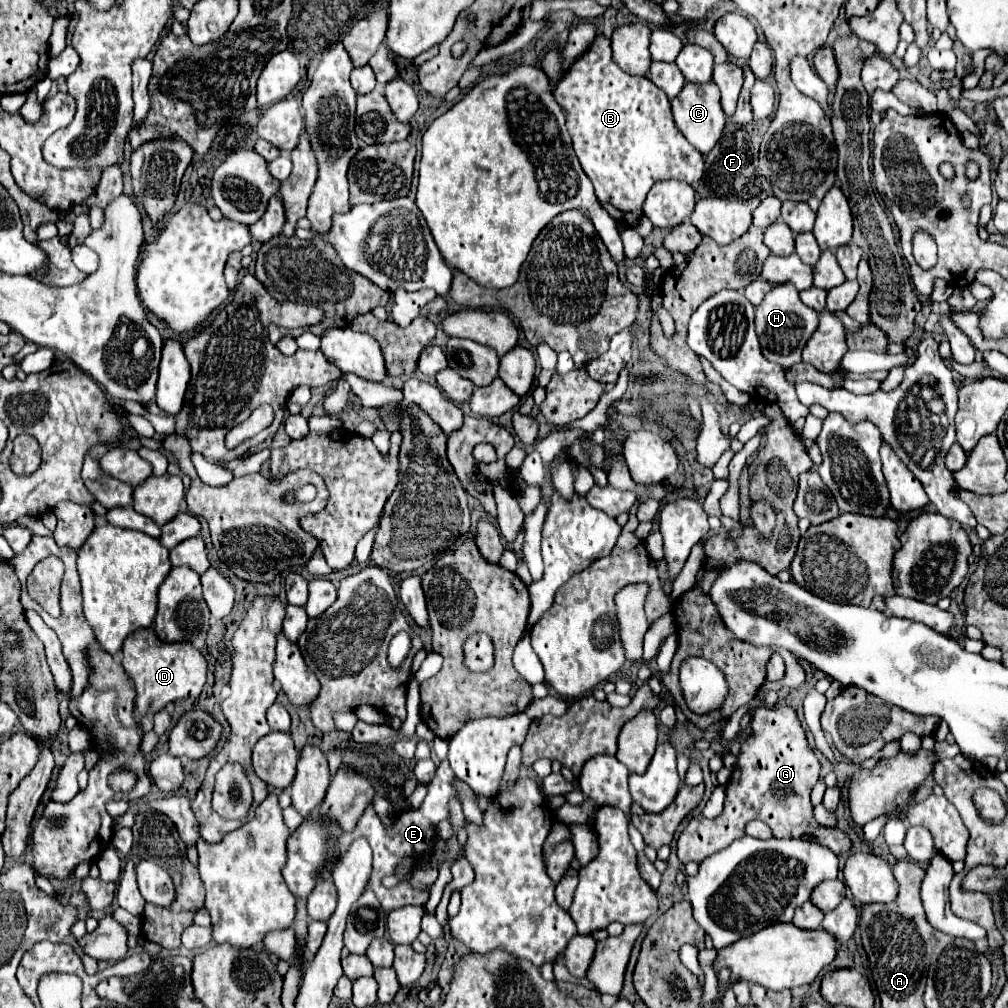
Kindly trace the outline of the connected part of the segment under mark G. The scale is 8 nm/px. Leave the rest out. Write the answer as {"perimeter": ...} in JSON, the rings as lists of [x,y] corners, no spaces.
{"perimeter":[[[758,708],[752,714],[750,736],[742,742],[742,754],[726,786],[724,812],[712,820],[704,818],[704,822],[702,816],[694,816],[690,820],[676,846],[680,862],[702,862],[710,854],[724,850],[736,838],[744,836],[744,826],[750,820],[766,822],[776,838],[802,838],[820,842],[822,846],[832,848],[836,854],[848,852],[852,848],[852,840],[846,832],[820,826],[814,820],[810,792],[820,780],[820,768],[820,758],[808,746],[804,728],[800,726],[794,708]]]}

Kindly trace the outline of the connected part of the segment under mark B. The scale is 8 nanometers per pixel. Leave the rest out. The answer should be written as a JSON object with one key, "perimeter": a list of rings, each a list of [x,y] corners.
{"perimeter":[[[598,36],[592,46],[570,66],[554,90],[554,98],[566,110],[566,128],[572,136],[574,152],[596,188],[596,198],[616,222],[632,226],[640,220],[644,198],[654,182],[676,178],[696,184],[702,178],[704,158],[676,128],[666,94],[646,76],[624,74],[612,60],[608,38]]]}

